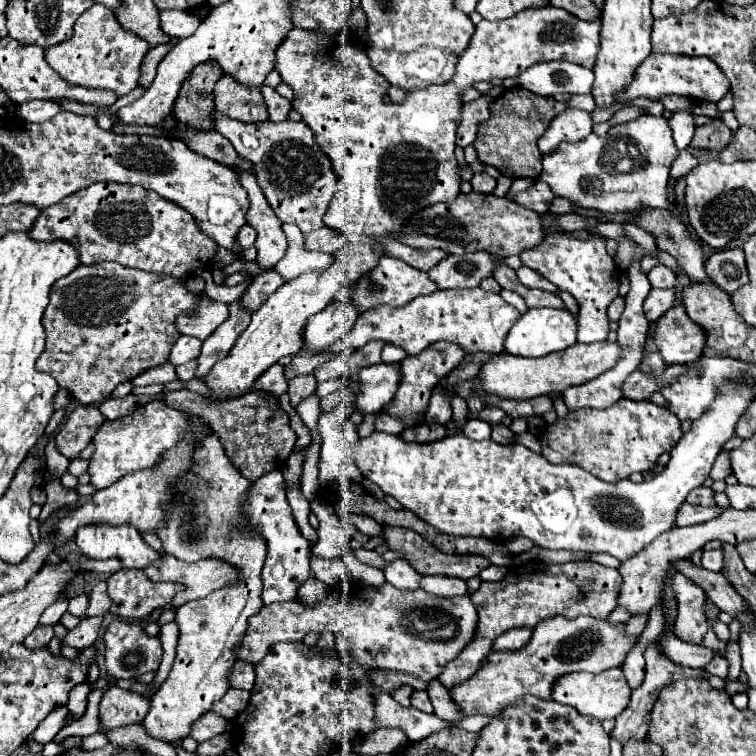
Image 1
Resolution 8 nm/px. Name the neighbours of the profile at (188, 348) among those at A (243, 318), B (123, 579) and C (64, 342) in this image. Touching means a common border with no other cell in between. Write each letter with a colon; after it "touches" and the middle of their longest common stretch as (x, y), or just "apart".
A: touches (200, 350)
B: apart
C: touches (178, 338)

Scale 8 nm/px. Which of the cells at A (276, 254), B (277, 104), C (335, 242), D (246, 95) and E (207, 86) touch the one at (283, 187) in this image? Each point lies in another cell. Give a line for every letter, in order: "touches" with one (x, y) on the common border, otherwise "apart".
A: touches (267, 200)
B: touches (277, 121)
C: touches (313, 230)
D: touches (237, 119)
E: touches (212, 121)

